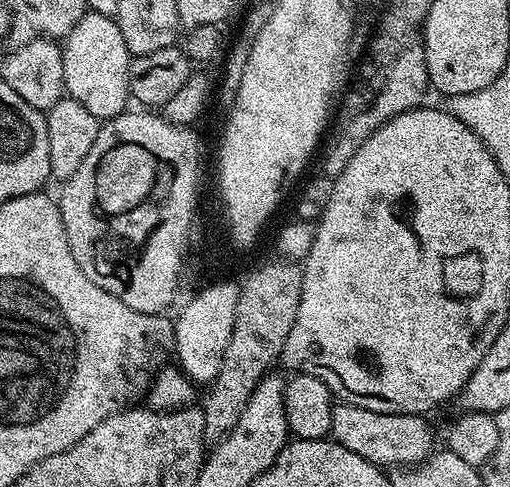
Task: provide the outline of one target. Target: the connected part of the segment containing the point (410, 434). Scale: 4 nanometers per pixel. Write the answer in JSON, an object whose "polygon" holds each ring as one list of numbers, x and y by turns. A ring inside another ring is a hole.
{"polygon":[[338,401,334,405,331,412,331,438,332,441,338,442,343,448,347,448,347,452,353,452,355,456,363,456,363,460,372,462,373,465,382,468,400,468,402,466,416,466,425,461,430,454,434,453,435,445,433,446,433,430,425,423,426,419,420,414,384,414,383,412,371,412,371,408,359,408,350,402]]}

